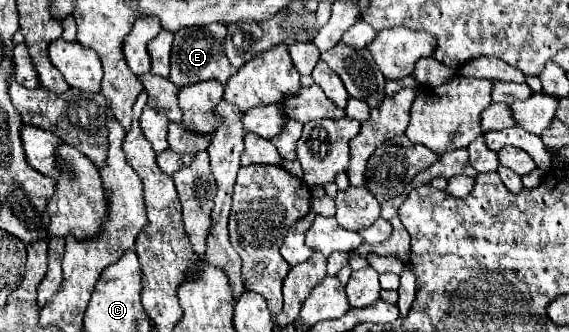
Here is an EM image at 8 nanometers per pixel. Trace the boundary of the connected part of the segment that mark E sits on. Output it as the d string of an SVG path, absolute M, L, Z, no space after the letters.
M213 22L203 28L195 26L187 30L177 30L173 48L171 48L171 78L169 80L177 84L179 88L195 84L195 82L203 82L203 80L217 80L225 86L225 82L237 72L225 58L225 52L221 48L225 42L225 36L227 36L227 28L219 22Z

